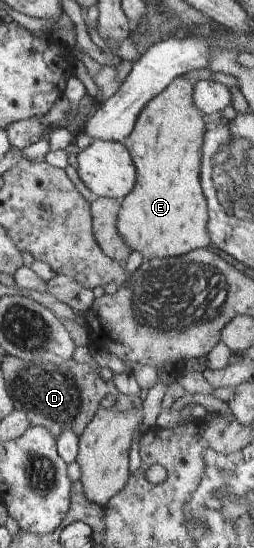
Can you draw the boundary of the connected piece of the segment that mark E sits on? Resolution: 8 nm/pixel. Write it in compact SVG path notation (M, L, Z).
M183 76L174 78L162 93L142 108L132 133L123 141L134 160L137 178L134 189L121 203L116 227L125 244L141 253L144 261L183 256L194 249L210 245L206 231L209 221L207 201L200 181L206 121L203 113L193 104L194 86Z

